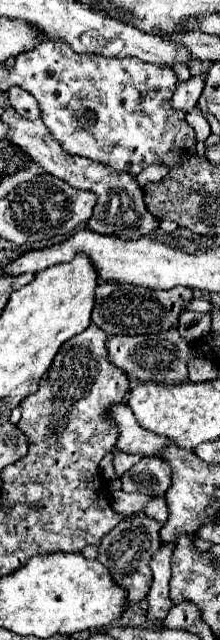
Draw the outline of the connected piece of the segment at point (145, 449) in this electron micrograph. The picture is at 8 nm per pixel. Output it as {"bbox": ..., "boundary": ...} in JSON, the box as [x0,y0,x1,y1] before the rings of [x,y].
{"bbox":[110,403,172,457],"boundary":[[[124,403],[114,405],[114,409],[110,411],[110,417],[112,417],[112,421],[116,421],[116,425],[120,429],[120,437],[116,441],[118,451],[140,453],[144,457],[156,457],[164,447],[172,445],[170,439],[158,437],[158,435],[142,429],[138,425],[138,421],[134,419],[130,407]]]}

